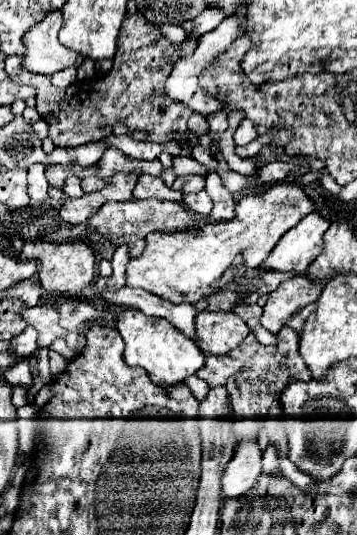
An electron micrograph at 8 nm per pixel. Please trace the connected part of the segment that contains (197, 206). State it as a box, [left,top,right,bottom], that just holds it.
[183,191,211,217]

